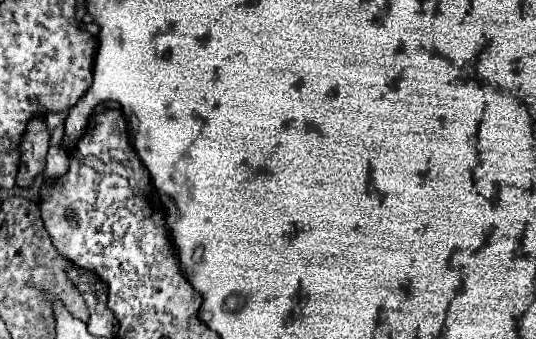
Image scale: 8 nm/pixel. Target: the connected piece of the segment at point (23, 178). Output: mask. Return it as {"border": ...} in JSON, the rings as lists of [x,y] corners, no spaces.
{"border":[[[34,118],[28,122],[28,130],[20,144],[20,170],[16,176],[18,188],[30,188],[34,178],[44,170],[46,166],[46,152],[48,152],[48,130],[46,122],[40,118]]]}

